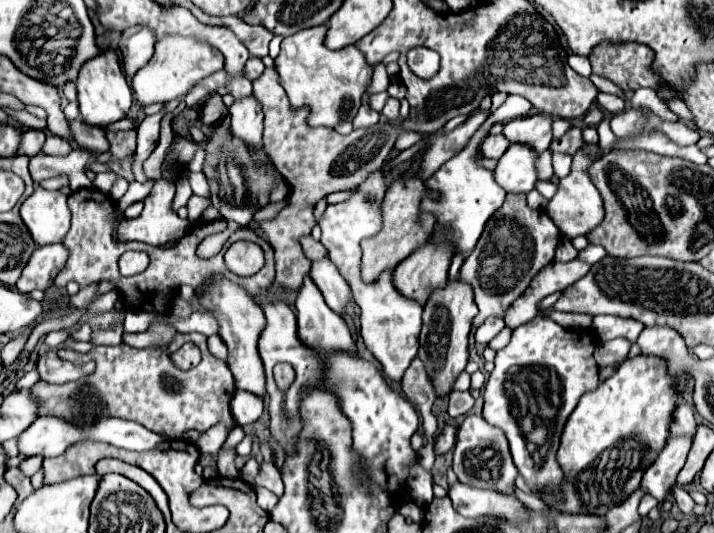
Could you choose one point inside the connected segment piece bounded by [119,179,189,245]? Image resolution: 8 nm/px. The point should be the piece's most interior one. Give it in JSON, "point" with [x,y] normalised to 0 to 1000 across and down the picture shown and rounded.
{"point":[220,420]}

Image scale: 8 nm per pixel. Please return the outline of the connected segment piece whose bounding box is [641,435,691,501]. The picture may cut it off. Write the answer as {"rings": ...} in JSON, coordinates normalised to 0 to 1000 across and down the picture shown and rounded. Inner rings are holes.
{"rings":[[[968,816],[934,820],[931,839],[923,846],[915,872],[903,884],[898,914],[920,940],[929,940],[934,932],[934,921],[945,910],[945,895],[954,884],[965,842],[968,842]]]}

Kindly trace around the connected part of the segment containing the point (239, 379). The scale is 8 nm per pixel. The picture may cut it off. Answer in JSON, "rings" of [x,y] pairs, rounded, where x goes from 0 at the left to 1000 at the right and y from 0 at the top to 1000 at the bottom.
{"rings":[[[296,516],[296,523],[284,535],[284,542],[273,550],[273,561],[265,568],[265,576],[270,583],[296,587],[304,598],[304,610],[307,610],[304,629],[321,655],[318,685],[329,707],[332,730],[371,745],[371,700],[368,700],[368,681],[360,662],[360,636],[371,614],[371,591],[363,568],[340,538],[321,527],[318,520]]]}

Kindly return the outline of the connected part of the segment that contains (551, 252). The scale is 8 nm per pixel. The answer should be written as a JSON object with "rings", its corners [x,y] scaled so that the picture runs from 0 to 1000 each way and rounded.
{"rings":[[[710,366],[707,381],[688,403],[679,430],[646,497],[643,527],[662,538],[671,576],[662,610],[671,614],[682,595],[704,595],[716,568],[732,553],[744,523],[775,490],[783,456],[783,430],[761,392],[741,392],[735,366]]]}

